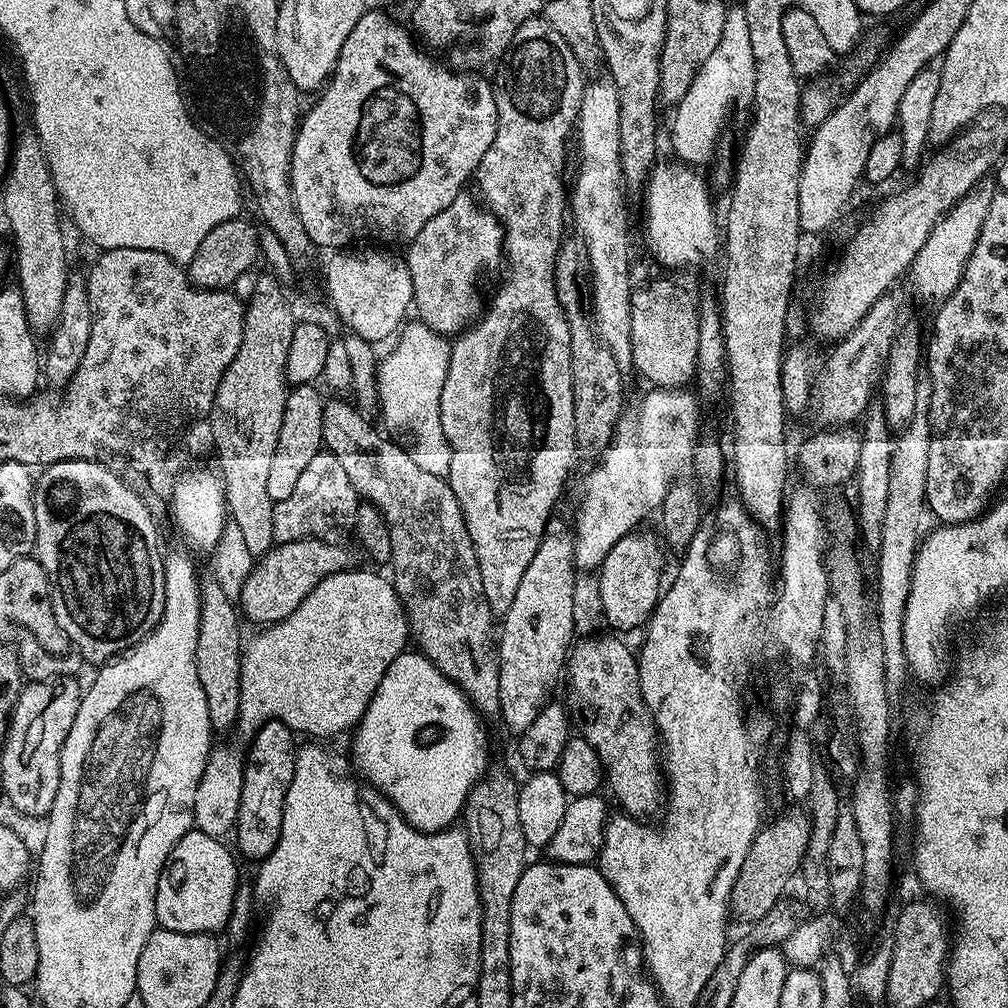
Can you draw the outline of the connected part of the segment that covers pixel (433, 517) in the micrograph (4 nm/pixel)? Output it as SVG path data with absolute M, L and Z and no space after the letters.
M329 399L322 414L323 447L338 458L357 497L373 504L386 522L392 547L390 579L404 613L408 615L408 631L415 647L450 683L464 691L466 699L485 721L495 721L500 715L500 665L493 645L492 648L488 645L488 635L494 632L494 613L482 590L478 558L474 554L458 498L454 498L454 490L450 490L445 477L422 470L407 447L399 448L394 441L383 440L368 420L371 419L362 418L359 408Z

